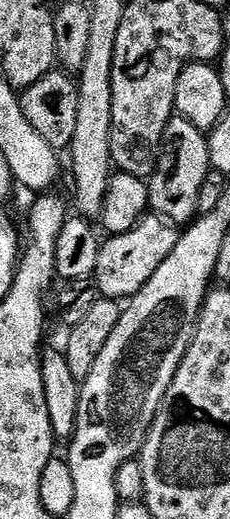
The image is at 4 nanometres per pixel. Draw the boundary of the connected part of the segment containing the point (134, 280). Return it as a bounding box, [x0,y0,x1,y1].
[94,212,181,300]

